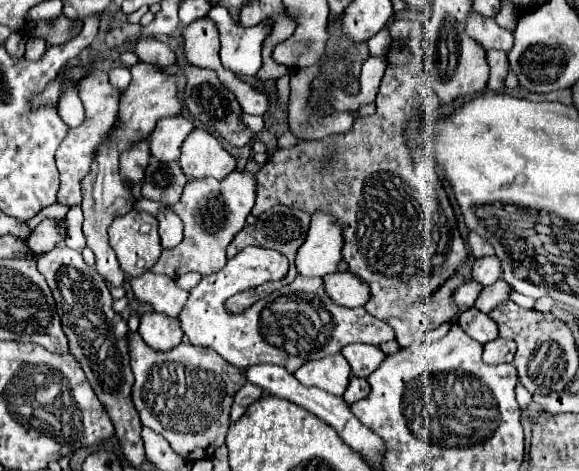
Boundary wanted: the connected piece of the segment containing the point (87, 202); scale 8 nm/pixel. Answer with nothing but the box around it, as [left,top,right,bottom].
[82,64,180,288]

